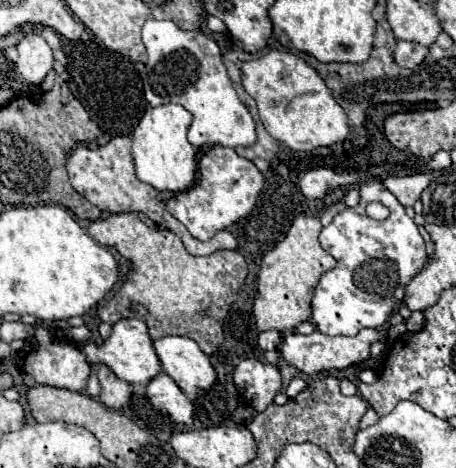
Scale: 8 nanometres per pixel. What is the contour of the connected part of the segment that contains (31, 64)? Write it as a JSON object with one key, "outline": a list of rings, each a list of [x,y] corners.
{"outline":[[[28,33],[18,45],[16,71],[34,85],[40,85],[46,73],[52,69],[52,49],[38,33]]]}

